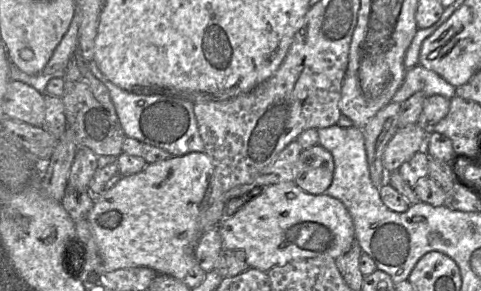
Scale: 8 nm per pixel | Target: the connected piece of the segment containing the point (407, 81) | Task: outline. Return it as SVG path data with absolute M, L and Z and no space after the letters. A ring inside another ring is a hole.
M418 64L406 70L404 82L394 95L392 102L403 103L415 93L421 92L425 97L440 95L447 99L456 96L456 88L434 71Z

